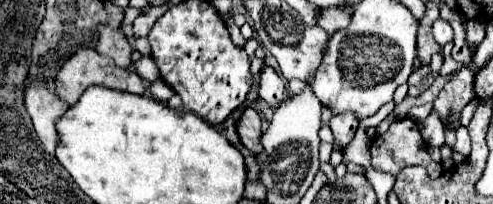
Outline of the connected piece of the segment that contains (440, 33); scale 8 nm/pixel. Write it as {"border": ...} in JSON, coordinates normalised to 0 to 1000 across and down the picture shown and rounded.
{"border":[[[882,98],[882,118],[878,118],[878,186],[882,186],[882,206],[890,216],[890,225],[903,225],[907,206],[915,206],[919,196],[919,137],[903,108],[903,98]]]}

